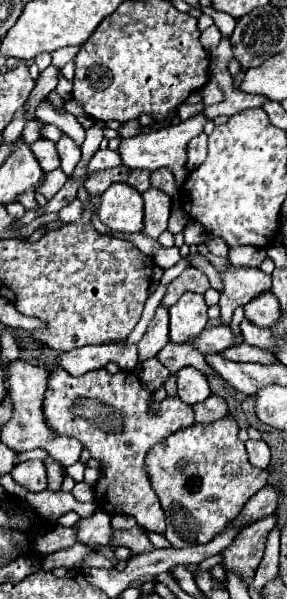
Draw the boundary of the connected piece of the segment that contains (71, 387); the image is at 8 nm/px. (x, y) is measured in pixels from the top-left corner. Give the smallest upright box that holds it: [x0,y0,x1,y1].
[44,367,194,533]

